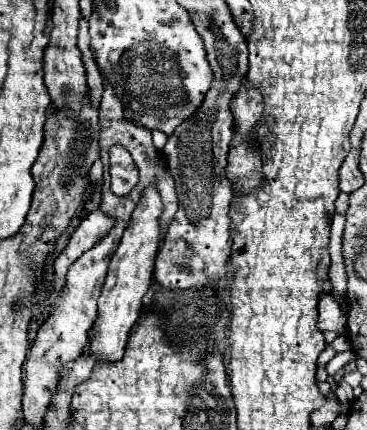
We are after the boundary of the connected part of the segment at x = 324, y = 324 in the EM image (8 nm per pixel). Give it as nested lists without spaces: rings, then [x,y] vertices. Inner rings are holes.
[[[323,292],[319,296],[319,320],[317,320],[317,328],[319,330],[335,330],[337,334],[345,334],[347,332],[347,318],[341,312],[341,306],[337,304],[337,300],[333,298],[331,292]]]

